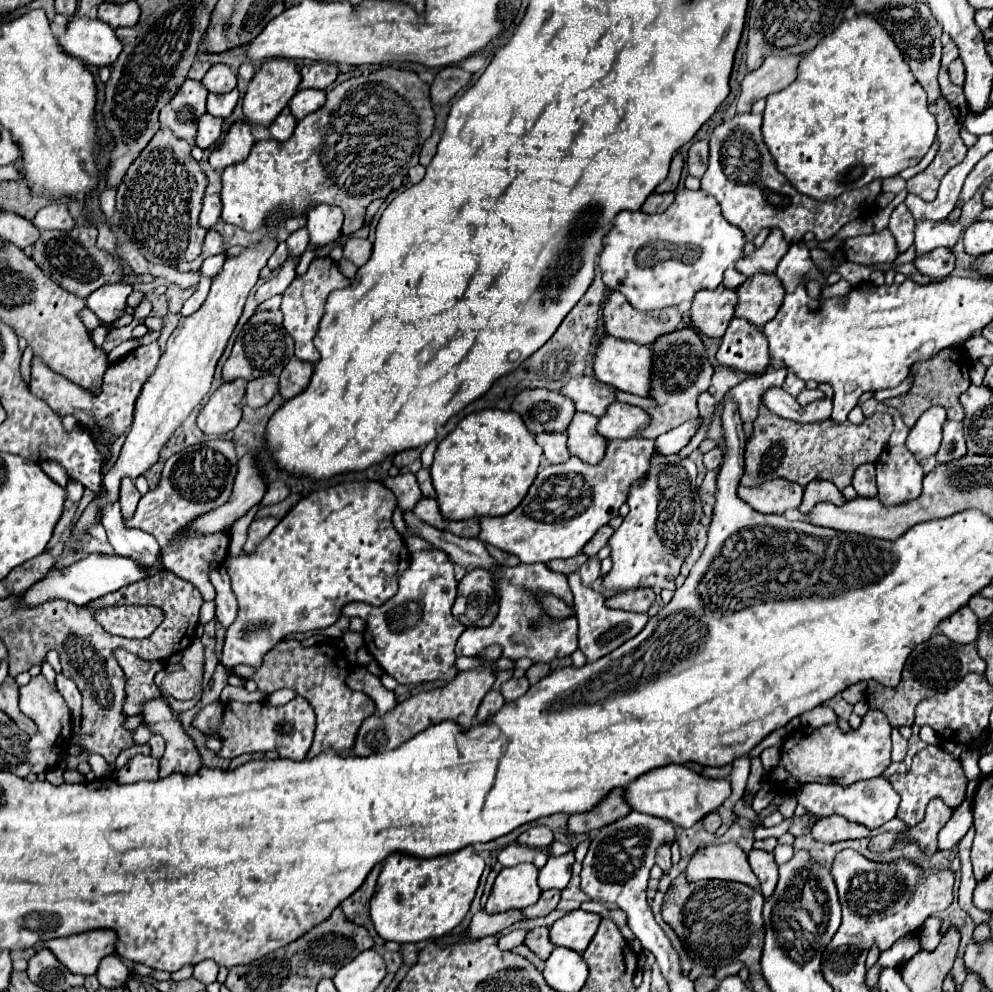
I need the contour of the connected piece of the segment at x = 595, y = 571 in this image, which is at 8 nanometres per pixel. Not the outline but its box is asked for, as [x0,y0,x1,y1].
[578,556,600,586]

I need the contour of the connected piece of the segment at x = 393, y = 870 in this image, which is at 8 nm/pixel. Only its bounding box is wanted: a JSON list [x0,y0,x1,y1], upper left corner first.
[370,846,484,944]

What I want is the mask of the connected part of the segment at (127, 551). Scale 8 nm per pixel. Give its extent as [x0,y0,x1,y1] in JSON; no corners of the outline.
[100,502,166,576]

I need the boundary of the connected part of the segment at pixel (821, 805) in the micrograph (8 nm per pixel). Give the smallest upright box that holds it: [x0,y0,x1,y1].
[796,776,900,830]

